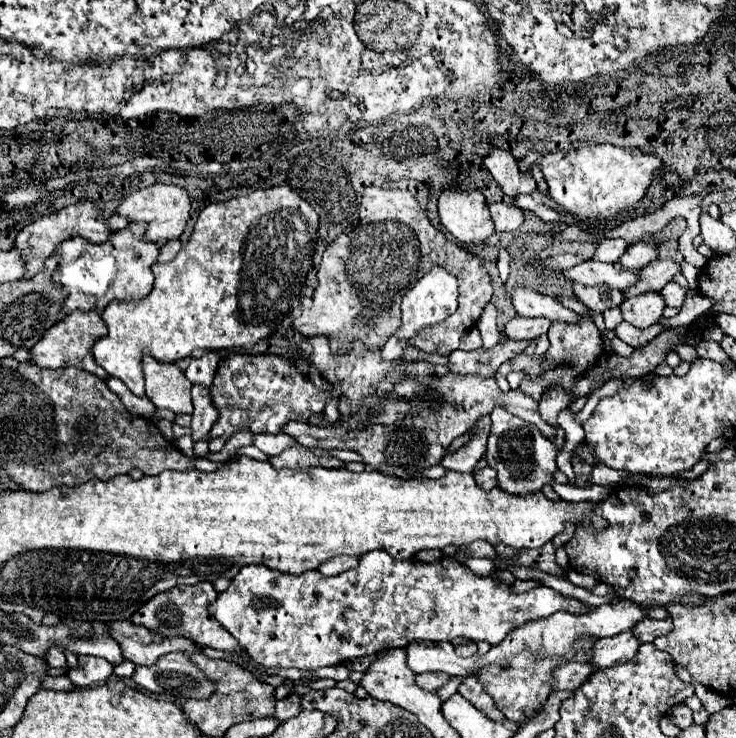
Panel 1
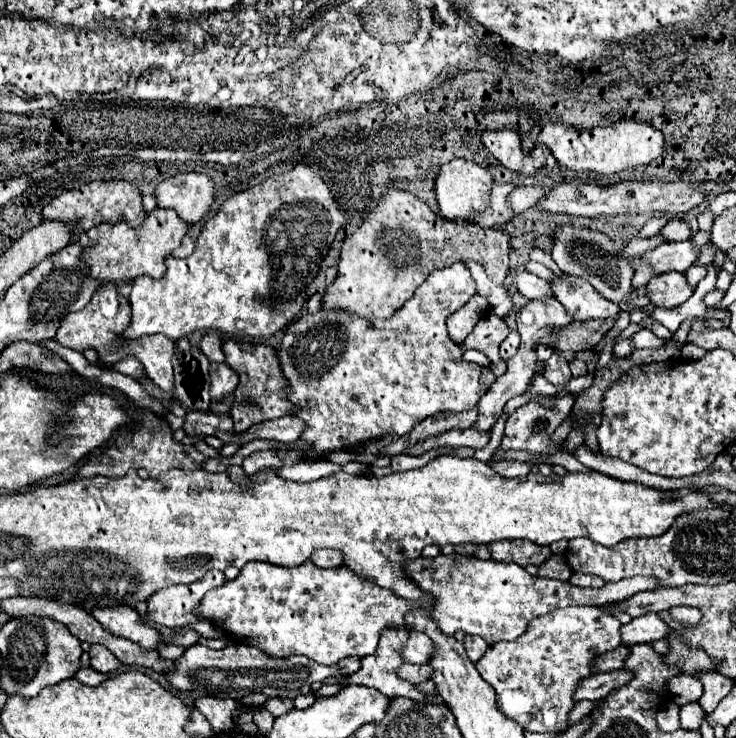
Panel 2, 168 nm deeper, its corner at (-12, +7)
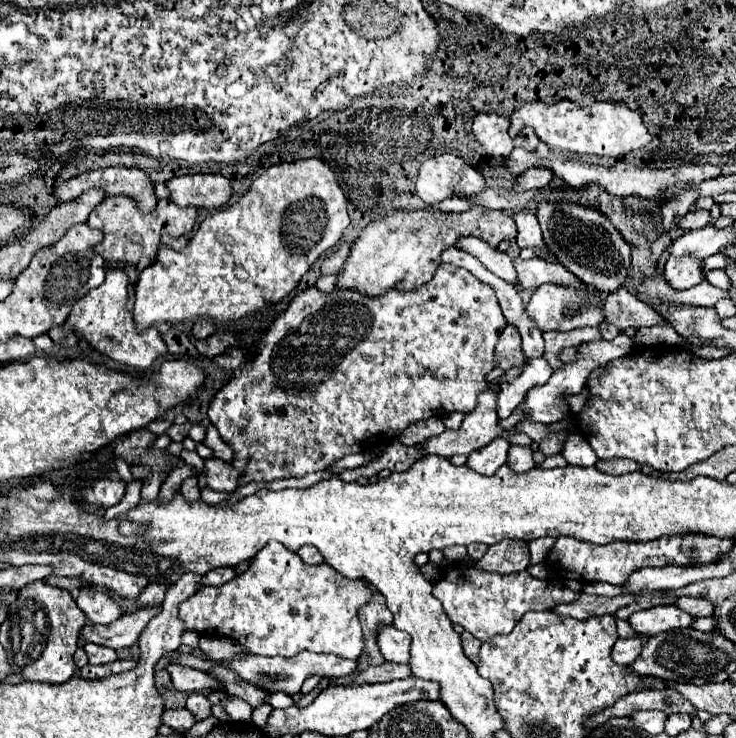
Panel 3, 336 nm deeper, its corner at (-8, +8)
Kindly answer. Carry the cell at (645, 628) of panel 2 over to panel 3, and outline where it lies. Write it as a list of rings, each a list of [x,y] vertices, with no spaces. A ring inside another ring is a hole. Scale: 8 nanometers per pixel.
[[[658,605],[652,609],[636,611],[628,619],[632,629],[646,637],[664,633],[664,631],[672,631],[672,629],[690,627],[692,621],[694,621],[692,615],[682,613],[682,609],[678,609],[676,605]]]

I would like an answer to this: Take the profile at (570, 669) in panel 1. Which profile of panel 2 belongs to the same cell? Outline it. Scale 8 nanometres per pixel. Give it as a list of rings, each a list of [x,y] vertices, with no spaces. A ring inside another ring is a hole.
[[[618,646],[616,650],[610,650],[610,652],[606,652],[606,654],[602,654],[598,660],[596,660],[596,664],[594,664],[594,670],[596,672],[604,672],[604,670],[620,670],[622,666],[624,666],[624,660],[628,658],[628,654],[630,654],[630,648],[628,646]]]

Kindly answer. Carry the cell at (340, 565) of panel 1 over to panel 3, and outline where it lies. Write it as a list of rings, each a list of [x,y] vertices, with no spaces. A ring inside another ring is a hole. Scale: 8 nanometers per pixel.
[[[304,545],[302,549],[298,549],[298,555],[308,563],[308,565],[320,565],[324,563],[324,557],[320,555],[320,551],[314,545]]]

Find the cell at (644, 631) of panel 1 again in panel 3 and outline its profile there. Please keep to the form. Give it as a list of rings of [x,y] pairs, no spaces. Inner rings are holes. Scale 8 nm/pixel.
[[[680,597],[676,601],[676,605],[682,611],[690,613],[692,617],[710,617],[712,611],[714,611],[714,605],[708,603],[706,599],[700,599],[700,597]]]

